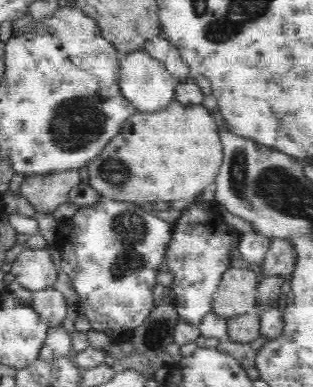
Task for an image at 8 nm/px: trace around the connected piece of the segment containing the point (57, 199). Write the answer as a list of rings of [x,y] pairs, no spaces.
[[[79,169],[49,177],[27,177],[21,184],[21,196],[33,205],[35,212],[51,215],[56,208],[68,202],[70,190],[81,182]]]

